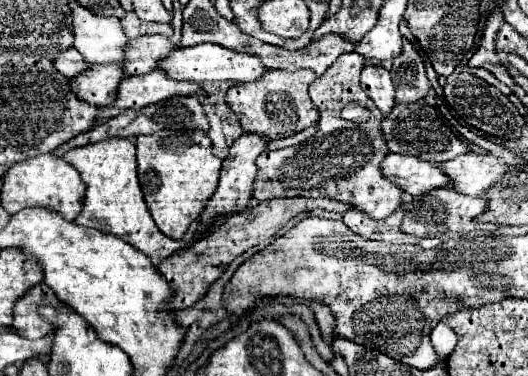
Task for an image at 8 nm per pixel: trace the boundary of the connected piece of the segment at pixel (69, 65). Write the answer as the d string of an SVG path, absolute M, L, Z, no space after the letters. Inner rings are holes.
M69 48L67 52L61 52L61 56L55 58L55 68L65 74L67 78L75 78L79 76L81 72L85 72L91 64L83 60L83 56L75 50L75 48Z

